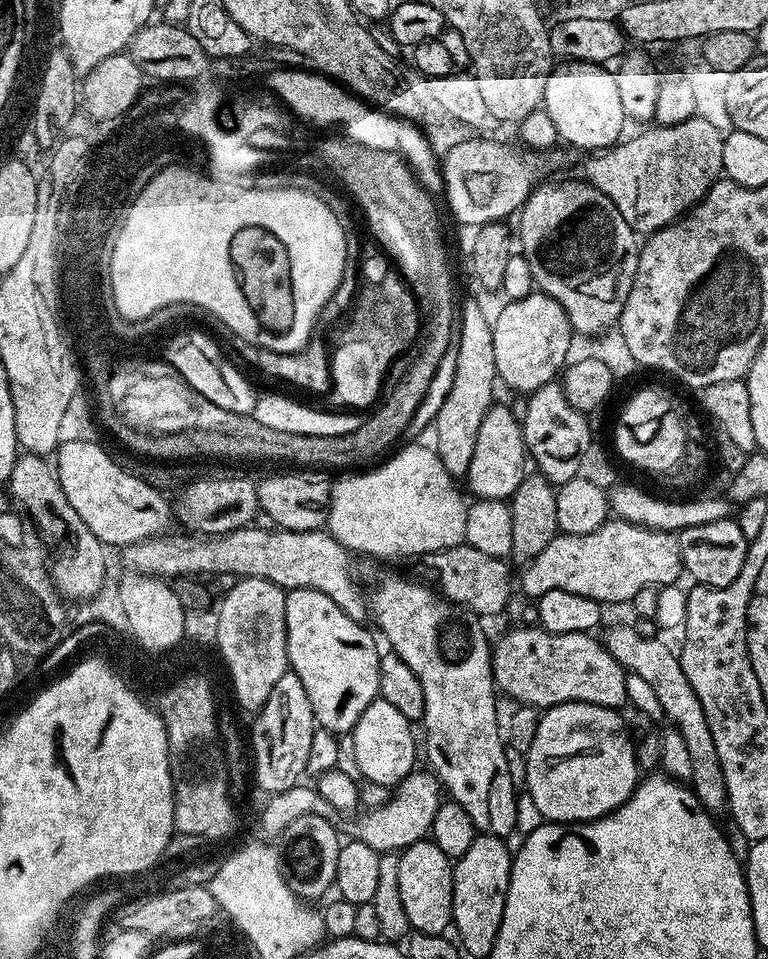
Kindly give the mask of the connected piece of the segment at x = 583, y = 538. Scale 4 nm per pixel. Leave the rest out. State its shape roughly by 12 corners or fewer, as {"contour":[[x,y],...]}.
{"contour":[[609,518],[523,565],[531,598],[608,606],[682,576],[673,533]]}

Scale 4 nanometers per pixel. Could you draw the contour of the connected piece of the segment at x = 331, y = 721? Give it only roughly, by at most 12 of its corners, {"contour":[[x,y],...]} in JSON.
{"contour":[[326,594],[285,598],[288,663],[317,725],[351,733],[381,649]]}

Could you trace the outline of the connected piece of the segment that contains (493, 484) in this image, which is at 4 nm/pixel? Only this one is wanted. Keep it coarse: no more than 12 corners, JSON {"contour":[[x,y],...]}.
{"contour":[[500,402],[482,418],[467,491],[507,501],[526,475],[521,421]]}

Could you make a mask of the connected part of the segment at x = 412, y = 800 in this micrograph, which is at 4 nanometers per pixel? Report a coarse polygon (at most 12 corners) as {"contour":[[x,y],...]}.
{"contour":[[414,770],[389,801],[342,824],[375,852],[425,839],[442,802],[431,771]]}

